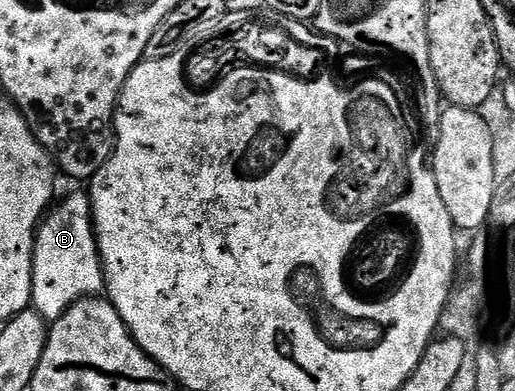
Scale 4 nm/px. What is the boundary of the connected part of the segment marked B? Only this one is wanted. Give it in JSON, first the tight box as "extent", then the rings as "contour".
{"extent":[31,193,105,321],"contour":[[[74,193],[57,205],[39,224],[34,237],[31,306],[43,320],[55,321],[75,302],[97,296],[105,286],[98,244],[95,243],[93,221],[90,215],[90,198],[85,193]]]}

